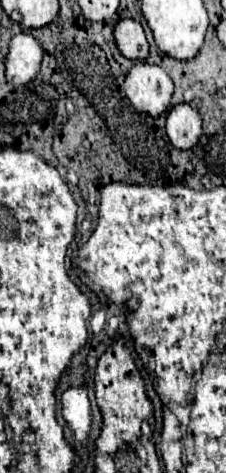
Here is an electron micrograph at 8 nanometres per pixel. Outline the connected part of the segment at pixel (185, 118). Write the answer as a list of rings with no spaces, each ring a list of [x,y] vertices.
[[[188,104],[174,106],[166,120],[166,134],[172,146],[180,150],[190,150],[202,136],[202,118],[198,110]]]

